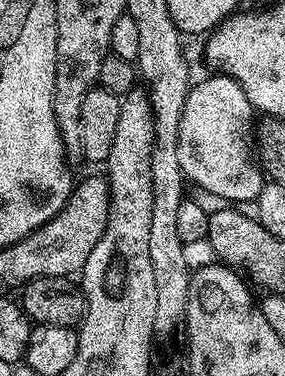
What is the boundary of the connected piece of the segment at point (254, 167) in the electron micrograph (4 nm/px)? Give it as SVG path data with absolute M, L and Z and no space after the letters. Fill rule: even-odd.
M222 73L212 75L212 79L200 83L198 80L187 93L177 137L177 157L184 176L194 186L217 193L217 197L225 197L232 204L249 201L258 197L265 182L253 150L253 108L238 81Z

